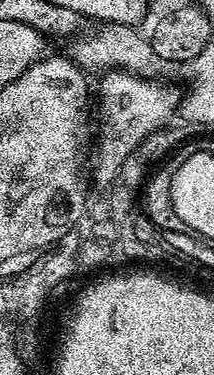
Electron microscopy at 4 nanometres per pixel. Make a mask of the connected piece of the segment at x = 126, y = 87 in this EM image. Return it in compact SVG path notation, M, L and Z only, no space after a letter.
M110 71L96 85L96 113L102 116L102 134L98 137L98 157L111 171L117 171L129 156L140 147L146 136L165 129L175 119L178 93L158 79L147 79L123 71Z

